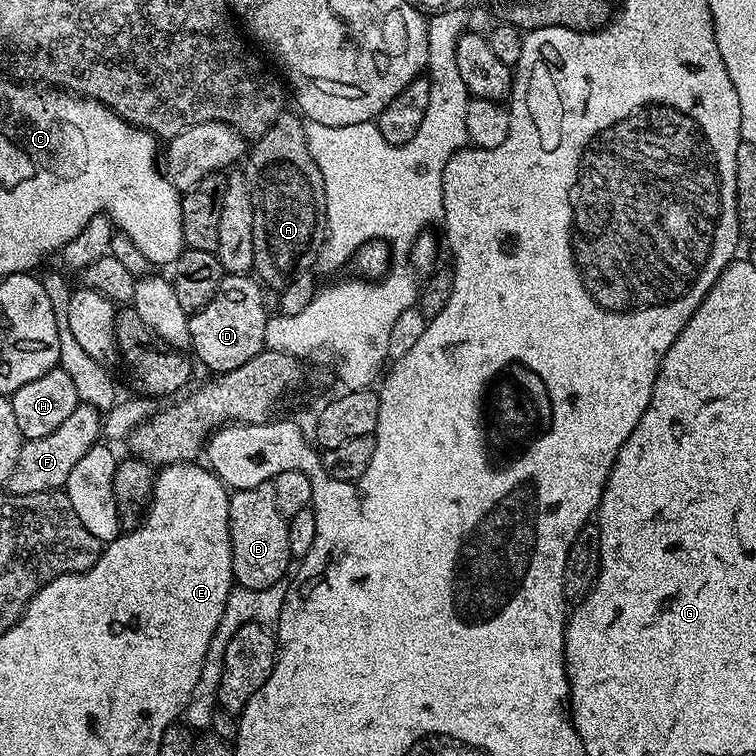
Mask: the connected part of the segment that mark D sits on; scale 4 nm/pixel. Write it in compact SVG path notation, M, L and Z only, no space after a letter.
M225 274L214 298L210 298L206 307L189 315L191 355L197 361L200 359L209 368L209 373L238 370L238 366L265 351L266 322L270 312L264 309L264 295L265 289L251 275Z

